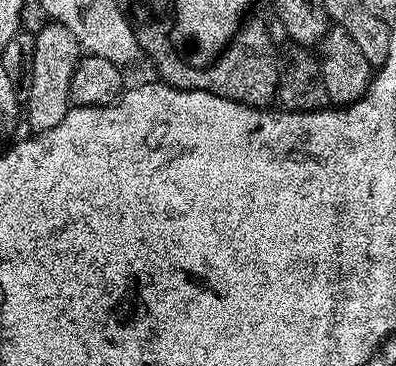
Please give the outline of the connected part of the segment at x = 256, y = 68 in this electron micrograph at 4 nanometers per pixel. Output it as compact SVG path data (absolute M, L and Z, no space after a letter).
M259 18L244 21L225 50L212 64L203 68L190 64L175 47L170 33L161 32L159 25L145 24L142 28L138 27L136 33L141 55L146 61L149 59L150 66L157 71L156 79L160 83L179 90L203 90L216 97L253 107L268 107L276 99L281 69L279 52Z

